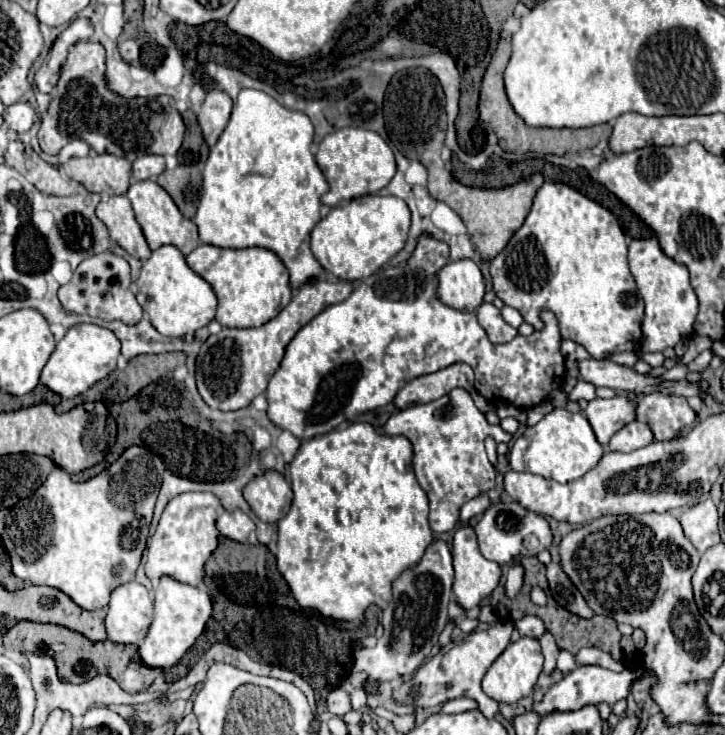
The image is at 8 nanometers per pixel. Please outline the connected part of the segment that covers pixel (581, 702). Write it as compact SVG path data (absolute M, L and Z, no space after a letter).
M581 665L575 671L571 671L569 675L565 675L559 683L555 683L545 697L533 705L533 711L539 715L549 715L553 711L577 711L583 709L587 705L599 705L599 703L607 703L607 705L615 705L619 699L625 699L629 695L631 683L637 679L637 673L631 669L623 669L621 673L597 667L597 665Z

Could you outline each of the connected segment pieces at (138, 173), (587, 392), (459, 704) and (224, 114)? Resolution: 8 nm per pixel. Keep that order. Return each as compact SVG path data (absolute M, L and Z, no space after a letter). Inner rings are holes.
M145 155L133 161L133 179L155 181L165 169L165 159L161 155Z
M578 378L575 389L571 393L567 393L567 399L569 401L579 401L579 399L585 399L585 401L593 401L597 395L595 395L595 387L581 381L581 378Z
M461 697L447 702L440 712L445 714L456 714L477 709L477 707L477 702L474 699Z
M209 91L205 103L201 105L197 119L199 119L199 127L203 131L203 137L207 141L209 147L213 147L219 139L219 135L223 133L223 129L229 123L229 115L231 115L231 97L223 91Z

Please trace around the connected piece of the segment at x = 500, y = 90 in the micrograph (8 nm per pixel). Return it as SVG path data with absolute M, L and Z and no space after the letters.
M503 31L497 51L493 53L493 59L485 71L483 83L481 83L481 97L479 97L479 117L483 123L487 123L495 135L499 137L499 147L503 151L509 153L527 153L527 151L535 151L535 153L549 153L549 155L567 155L567 153L579 153L583 149L591 149L595 147L603 135L609 133L609 125L597 125L597 127L589 127L589 129L533 129L527 127L515 113L513 107L509 105L509 99L505 95L505 87L503 87L503 71L509 63L511 57L511 33Z

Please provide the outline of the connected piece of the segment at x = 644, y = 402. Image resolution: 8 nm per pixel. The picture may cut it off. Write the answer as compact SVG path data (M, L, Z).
M659 392L640 395L635 415L637 421L651 429L655 441L675 439L695 423L695 411L689 407L685 397Z

